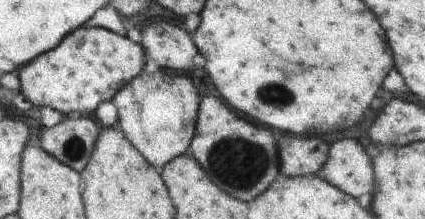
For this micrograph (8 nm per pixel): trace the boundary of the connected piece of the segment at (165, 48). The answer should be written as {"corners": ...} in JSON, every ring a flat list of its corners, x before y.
{"corners":[[158,21,141,31,143,52,147,60,156,60,167,70,189,72,198,58,197,47,187,31,173,24]]}

